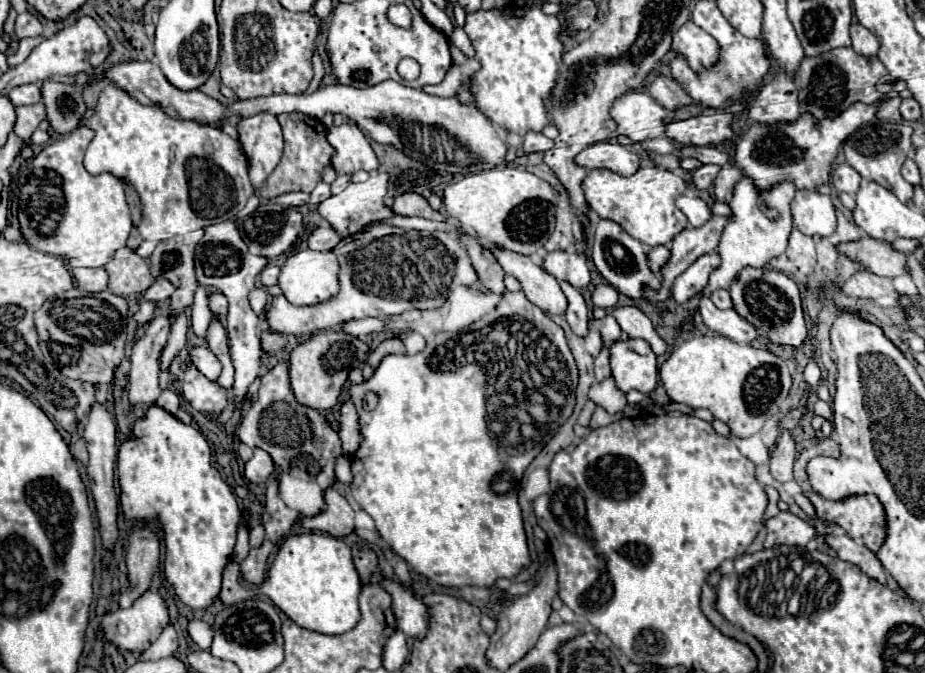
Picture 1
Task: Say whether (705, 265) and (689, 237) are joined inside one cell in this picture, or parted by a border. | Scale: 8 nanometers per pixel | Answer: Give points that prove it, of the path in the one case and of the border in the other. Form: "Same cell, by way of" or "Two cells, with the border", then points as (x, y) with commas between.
Two cells, with the border (671, 297), (671, 291), (676, 278), (682, 272), (685, 272), (686, 268), (693, 264), (700, 256), (716, 250)

